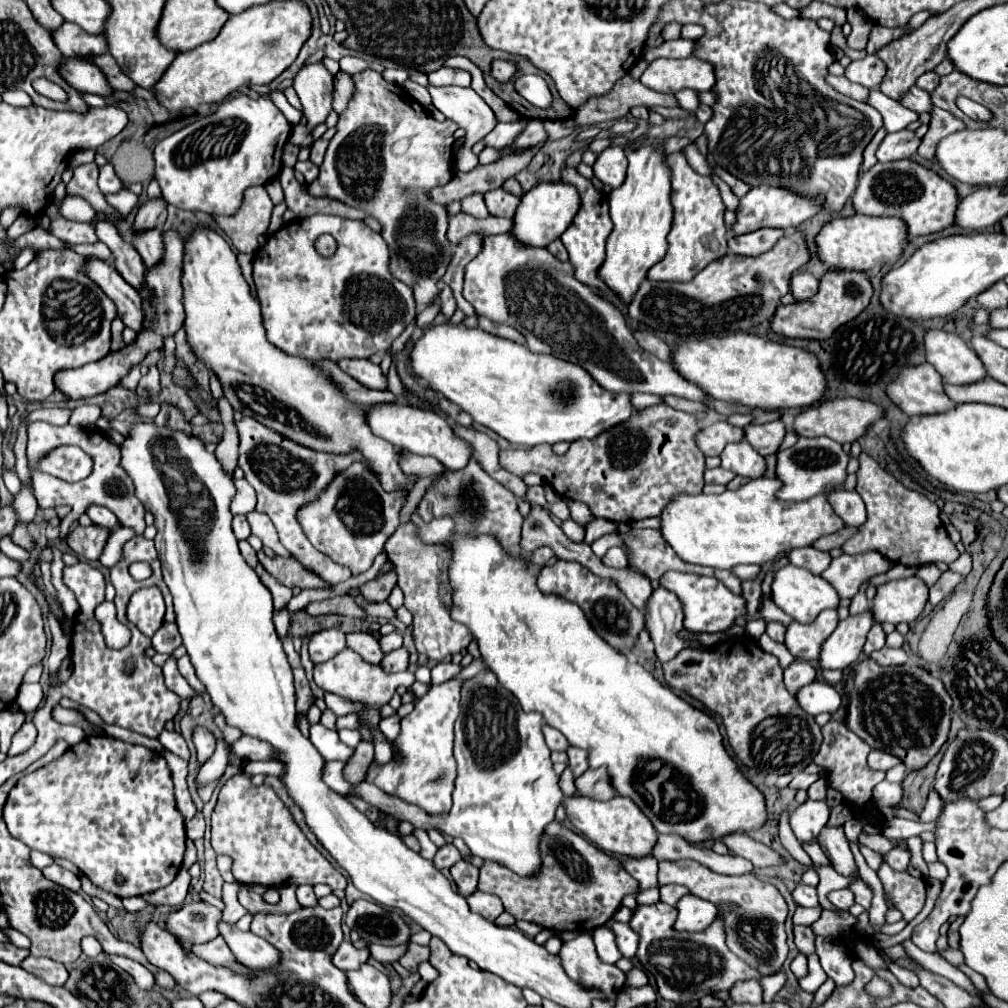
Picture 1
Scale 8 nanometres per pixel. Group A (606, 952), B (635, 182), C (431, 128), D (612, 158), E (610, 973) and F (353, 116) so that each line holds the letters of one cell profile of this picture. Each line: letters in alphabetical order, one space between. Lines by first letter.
A
B
C F
D
E

